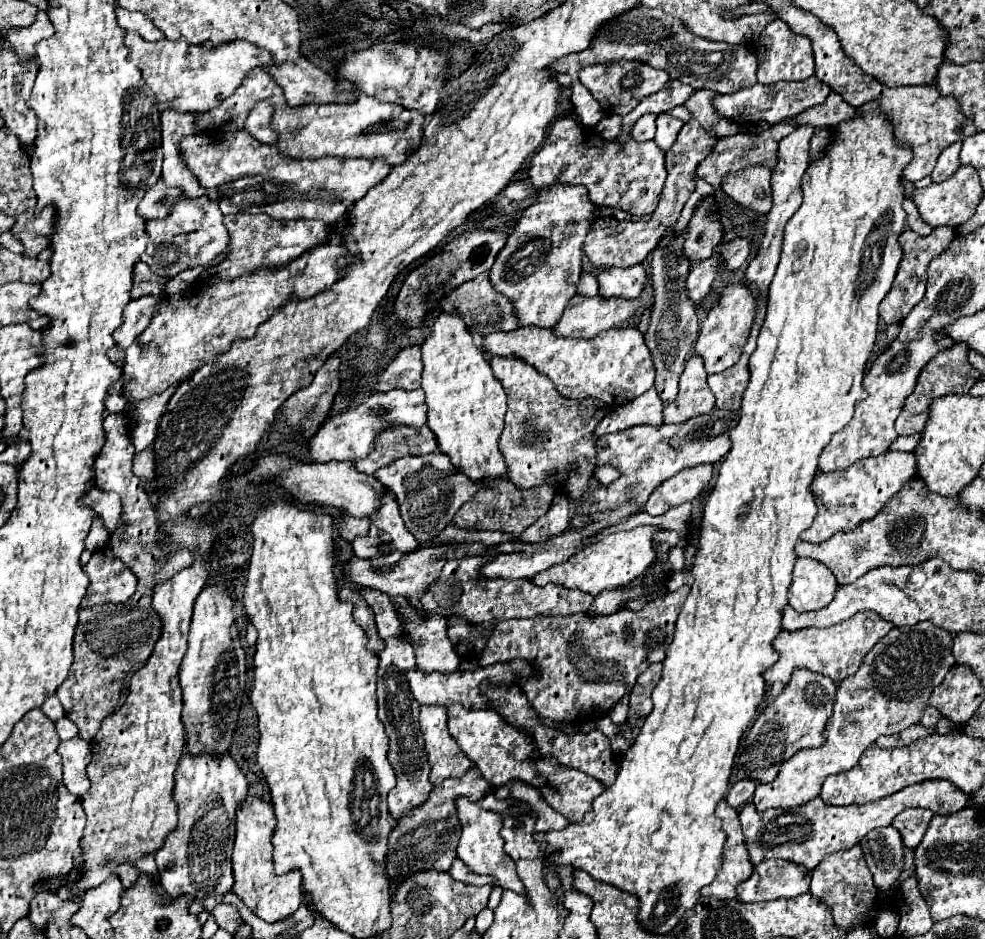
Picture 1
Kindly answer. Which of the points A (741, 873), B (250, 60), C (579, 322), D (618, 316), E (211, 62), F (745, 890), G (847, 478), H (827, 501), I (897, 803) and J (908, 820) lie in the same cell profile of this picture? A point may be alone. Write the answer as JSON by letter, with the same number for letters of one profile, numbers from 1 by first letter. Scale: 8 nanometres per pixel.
{"A":1,"B":2,"C":3,"D":3,"E":2,"F":4,"G":5,"H":5,"I":6,"J":7}

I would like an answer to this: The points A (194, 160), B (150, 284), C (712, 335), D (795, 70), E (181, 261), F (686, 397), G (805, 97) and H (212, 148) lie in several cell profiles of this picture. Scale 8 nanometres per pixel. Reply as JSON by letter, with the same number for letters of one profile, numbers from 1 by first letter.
{"A":1,"B":2,"C":3,"D":4,"E":5,"F":6,"G":7,"H":1}

